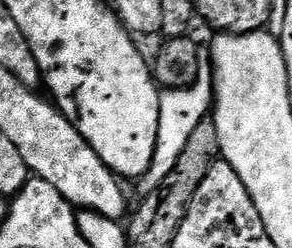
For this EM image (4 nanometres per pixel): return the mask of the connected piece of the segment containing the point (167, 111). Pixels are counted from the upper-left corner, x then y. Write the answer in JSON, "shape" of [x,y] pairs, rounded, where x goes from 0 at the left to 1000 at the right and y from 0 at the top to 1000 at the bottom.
{"shape":[[[695,210],[682,222],[682,286],[675,290],[675,323],[661,323],[661,339],[572,355],[548,375],[538,581],[524,613],[524,645],[490,714],[469,734],[469,750],[479,750],[479,770],[490,782],[524,774],[524,758],[538,758],[538,742],[551,742],[551,726],[565,726],[565,710],[579,710],[592,661],[606,661],[606,629],[620,629],[637,573],[647,569],[647,544],[675,520],[675,500],[688,500],[695,476],[712,472],[733,391],[736,335],[723,294],[723,222]]]}

